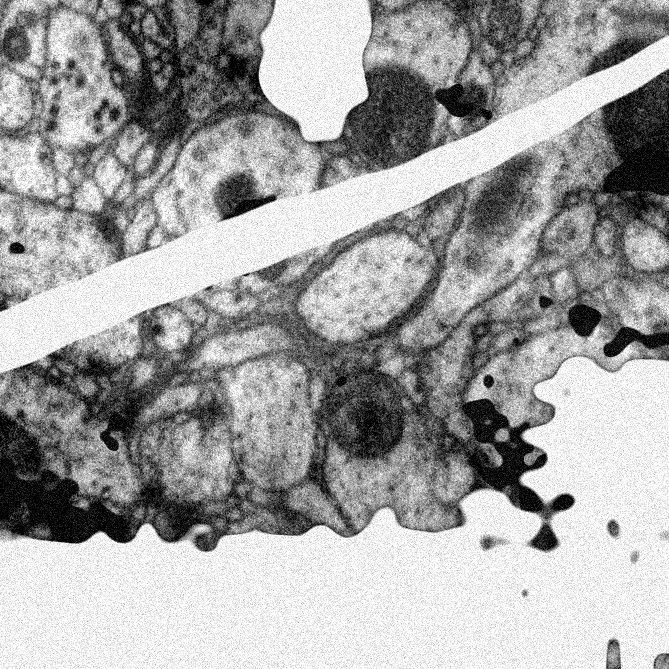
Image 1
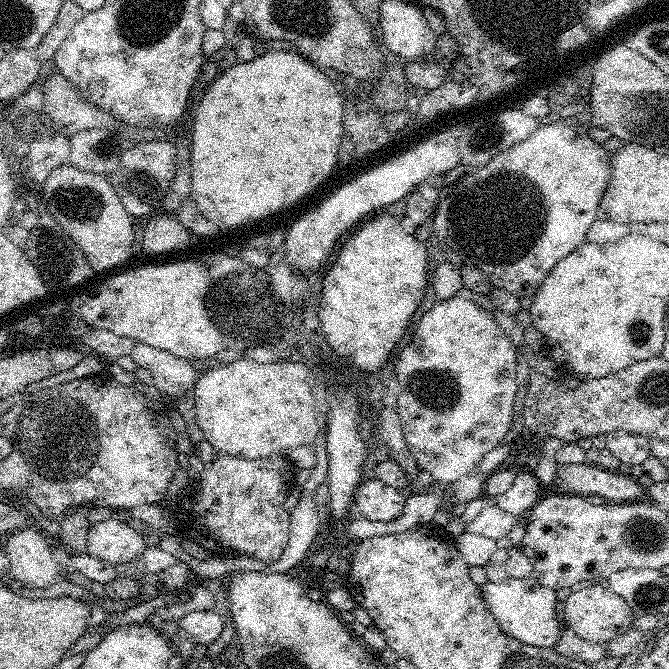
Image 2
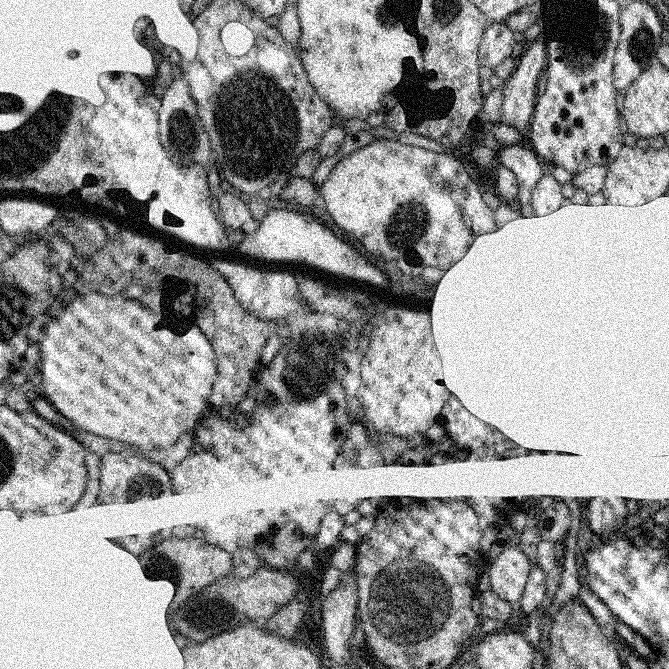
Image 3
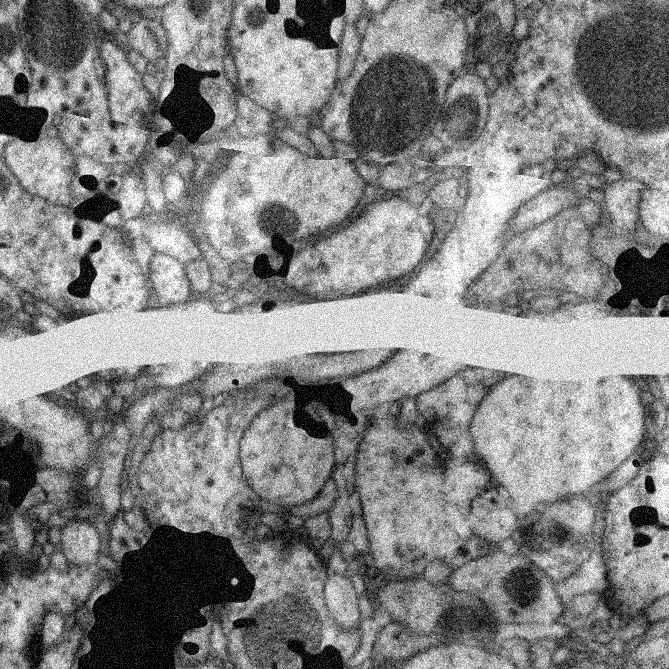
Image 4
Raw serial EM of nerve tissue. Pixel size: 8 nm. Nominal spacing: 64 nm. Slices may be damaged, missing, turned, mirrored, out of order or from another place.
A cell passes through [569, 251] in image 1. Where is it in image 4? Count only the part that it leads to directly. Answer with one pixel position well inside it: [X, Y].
[549, 204]

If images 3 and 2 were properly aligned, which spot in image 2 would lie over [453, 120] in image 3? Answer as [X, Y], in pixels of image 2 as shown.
[549, 417]

